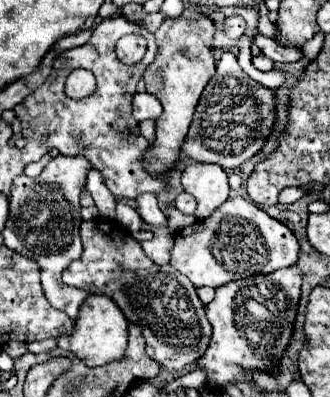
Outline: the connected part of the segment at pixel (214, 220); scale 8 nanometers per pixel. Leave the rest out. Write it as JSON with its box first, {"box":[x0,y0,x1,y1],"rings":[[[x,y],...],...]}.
{"box":[169,196,299,288],"rings":[[[233,196],[227,198],[209,218],[197,220],[177,232],[169,264],[185,274],[197,288],[219,288],[233,280],[293,266],[297,254],[299,242],[283,222],[271,218],[243,196]]]}

